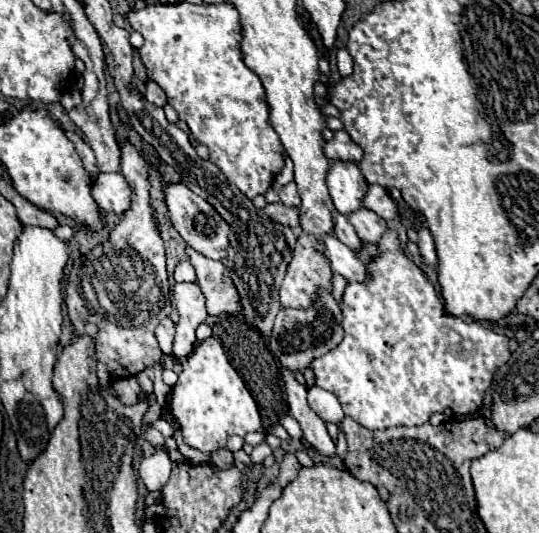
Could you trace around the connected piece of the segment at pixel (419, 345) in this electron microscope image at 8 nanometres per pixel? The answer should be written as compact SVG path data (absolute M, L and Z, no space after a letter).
M388 229L380 241L380 249L382 253L368 263L372 281L348 283L344 291L344 339L332 353L312 361L310 367L316 373L316 385L334 393L344 413L372 431L396 425L422 425L432 413L442 413L446 407L456 415L474 413L482 405L482 397L496 369L510 357L508 337L444 313L442 299L436 295L434 285L424 271L402 253L402 245L394 231Z

